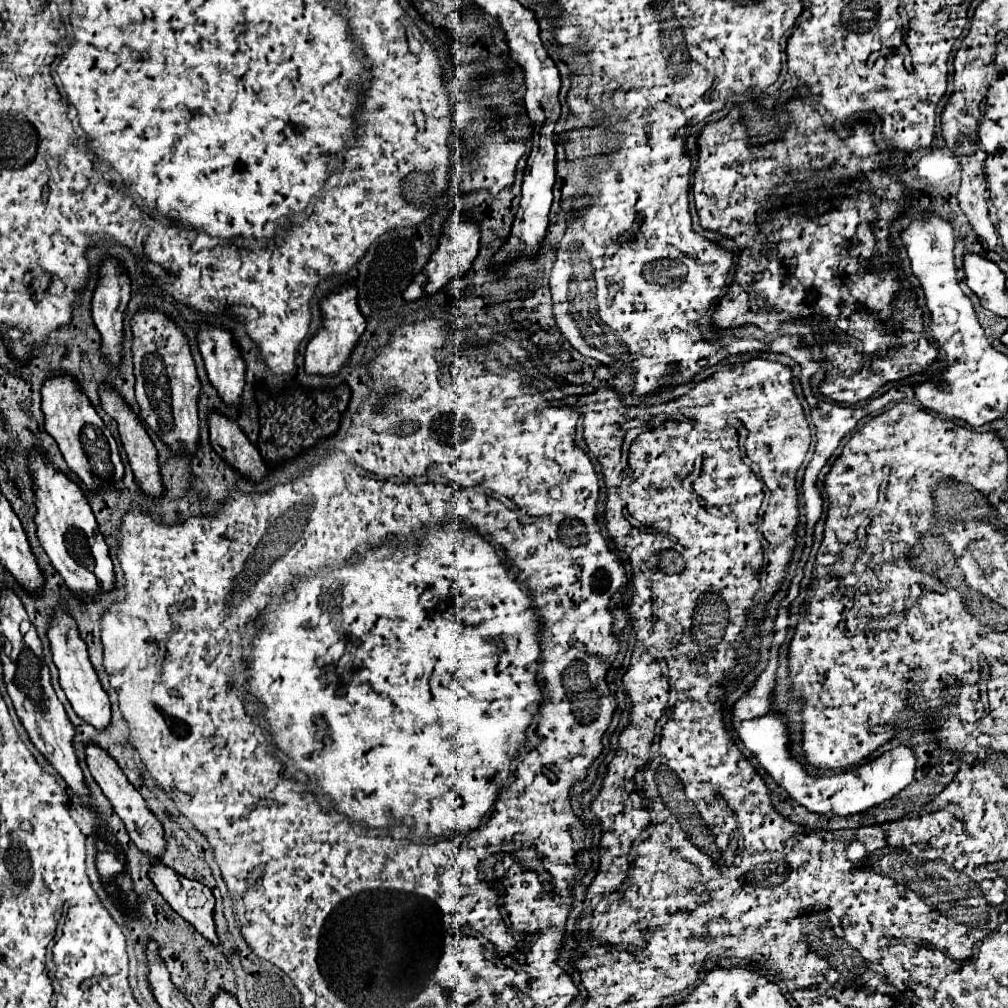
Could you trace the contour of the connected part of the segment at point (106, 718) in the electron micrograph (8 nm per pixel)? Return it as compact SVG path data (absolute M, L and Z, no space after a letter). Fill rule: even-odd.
M60 605L52 617L52 623L48 627L48 639L50 639L54 665L60 671L60 685L62 685L72 709L76 711L78 717L82 717L84 721L88 721L90 725L94 725L102 731L102 727L106 727L106 723L110 723L110 701L98 681L98 675L96 675L90 659L88 659L86 643L82 641L82 637L78 633L76 621L68 615L64 605Z

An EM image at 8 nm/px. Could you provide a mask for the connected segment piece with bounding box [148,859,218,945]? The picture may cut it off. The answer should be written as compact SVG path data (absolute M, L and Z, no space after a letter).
M156 859L148 871L150 881L154 883L156 891L166 899L166 903L180 915L184 917L190 925L196 927L196 931L200 935L204 935L208 941L214 941L214 945L218 945L218 937L216 937L216 925L214 925L214 917L212 917L212 907L214 907L214 895L210 889L206 889L202 883L192 881L188 877L178 875L176 871L172 871L170 867L166 867L160 859Z

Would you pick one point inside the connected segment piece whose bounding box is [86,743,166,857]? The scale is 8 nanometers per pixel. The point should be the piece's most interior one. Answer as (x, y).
(144, 829)

